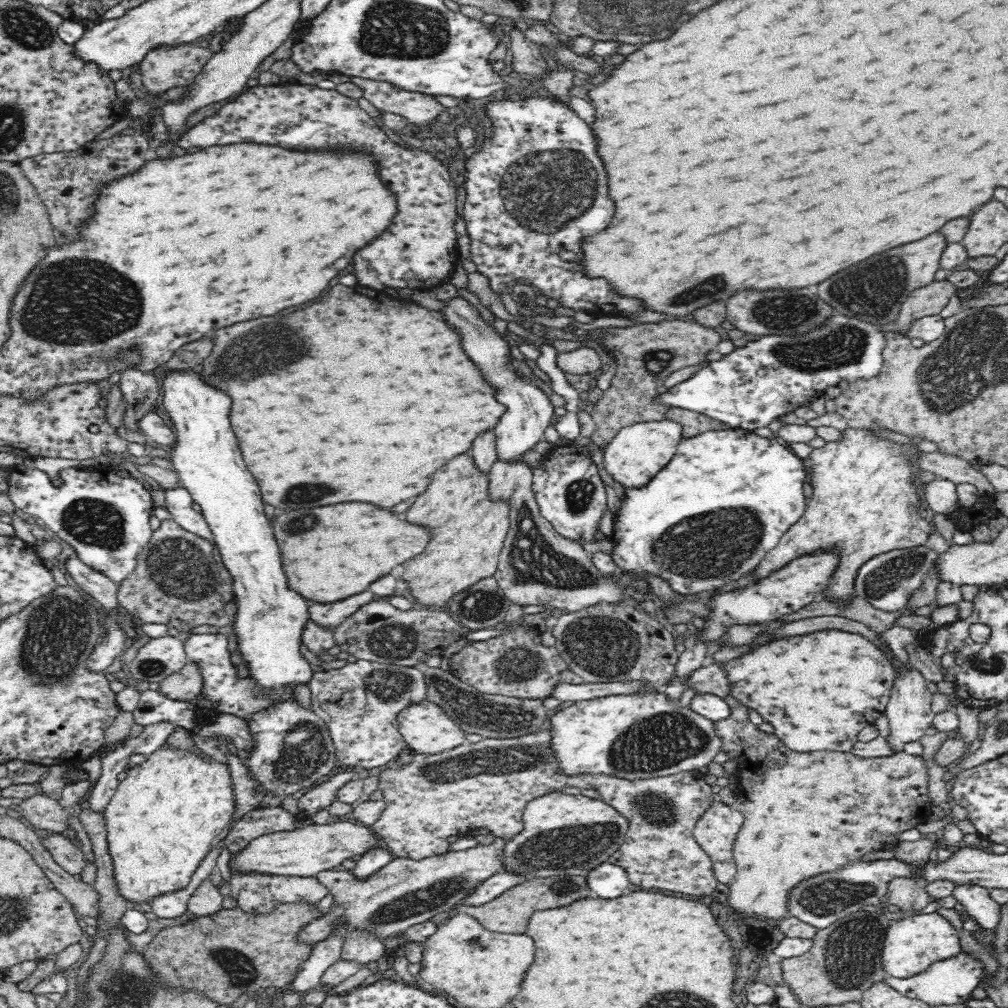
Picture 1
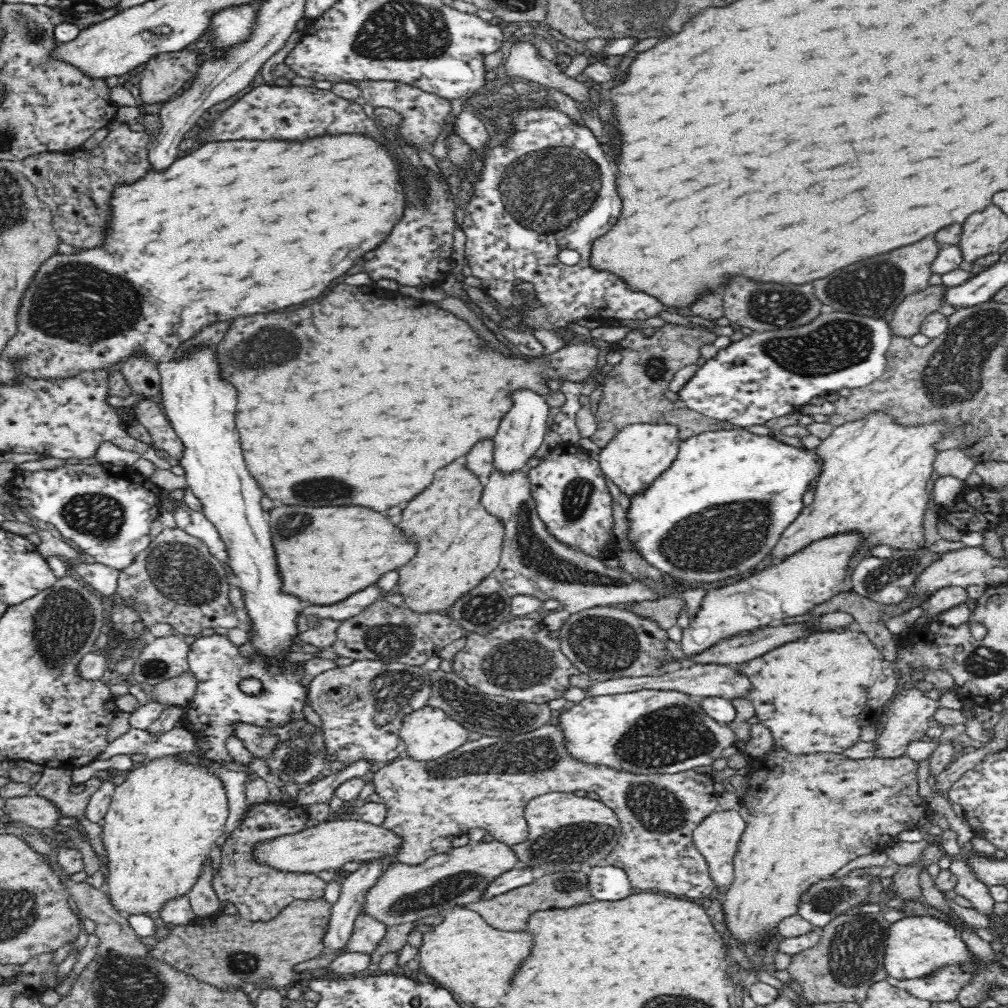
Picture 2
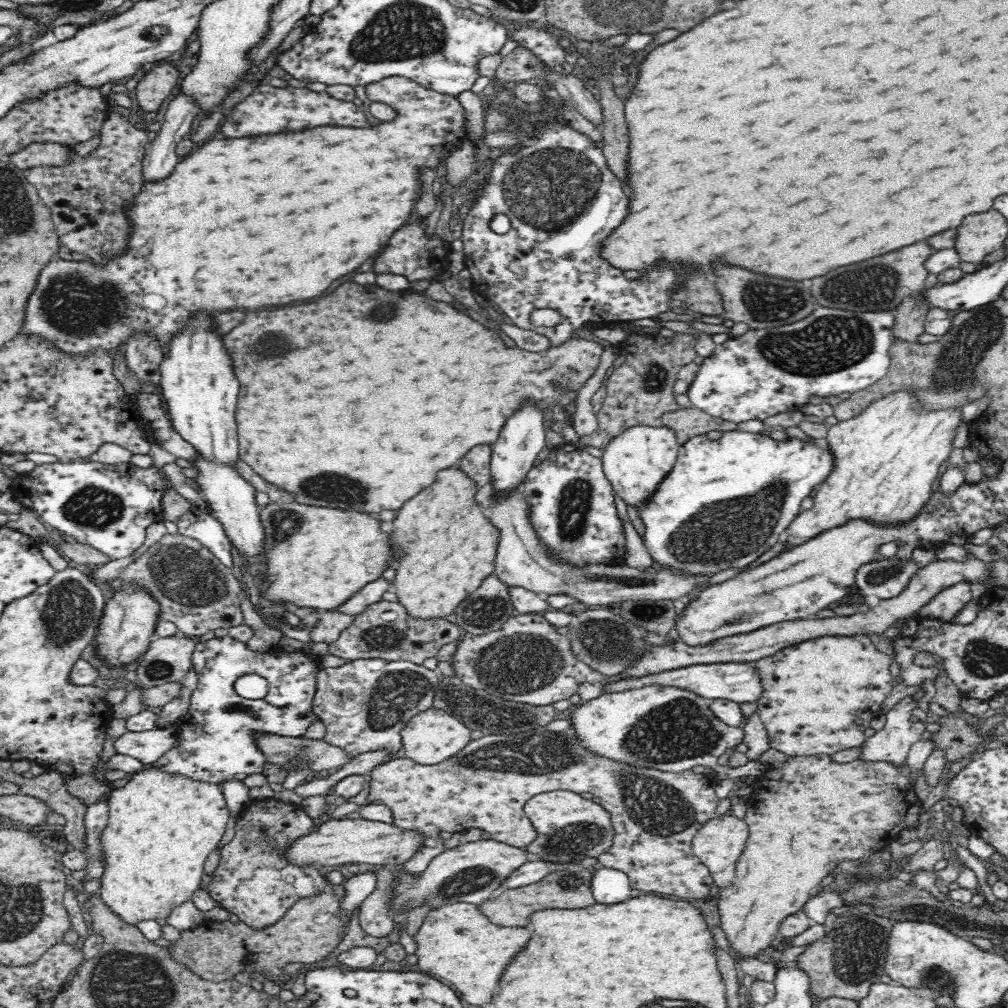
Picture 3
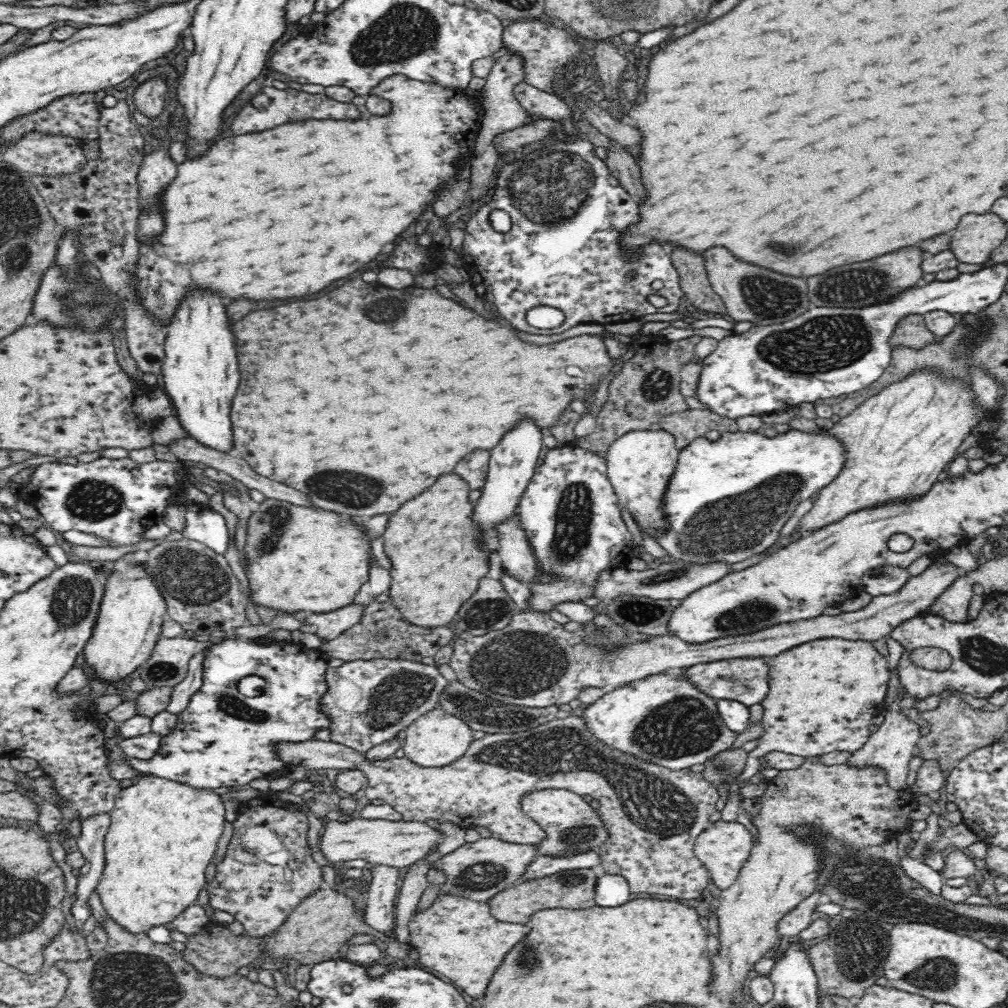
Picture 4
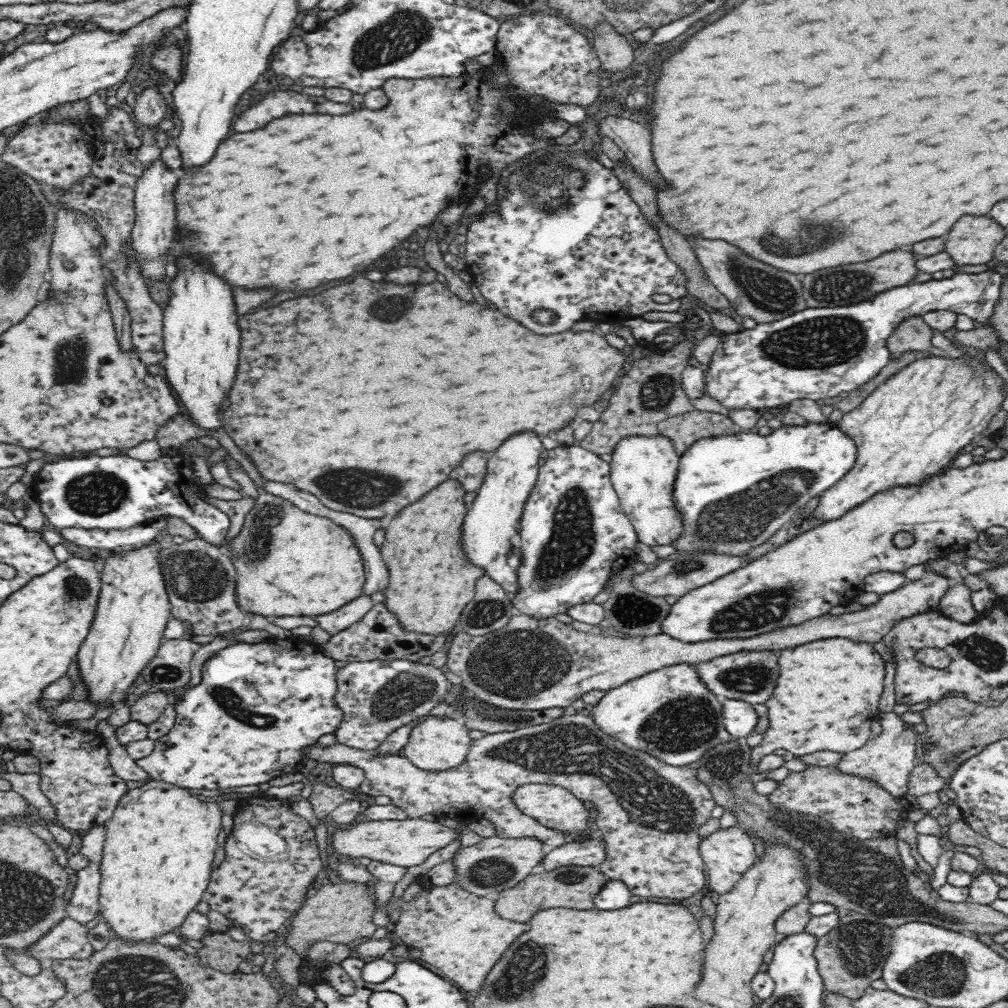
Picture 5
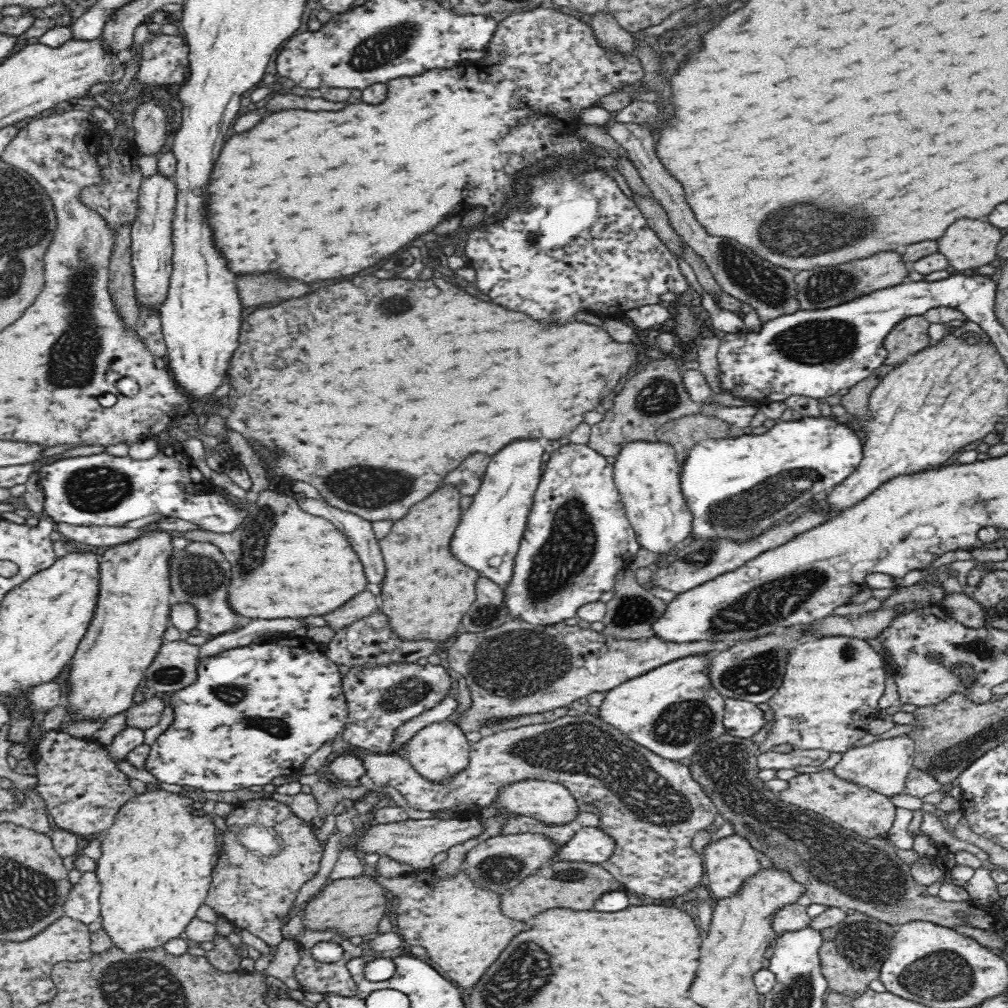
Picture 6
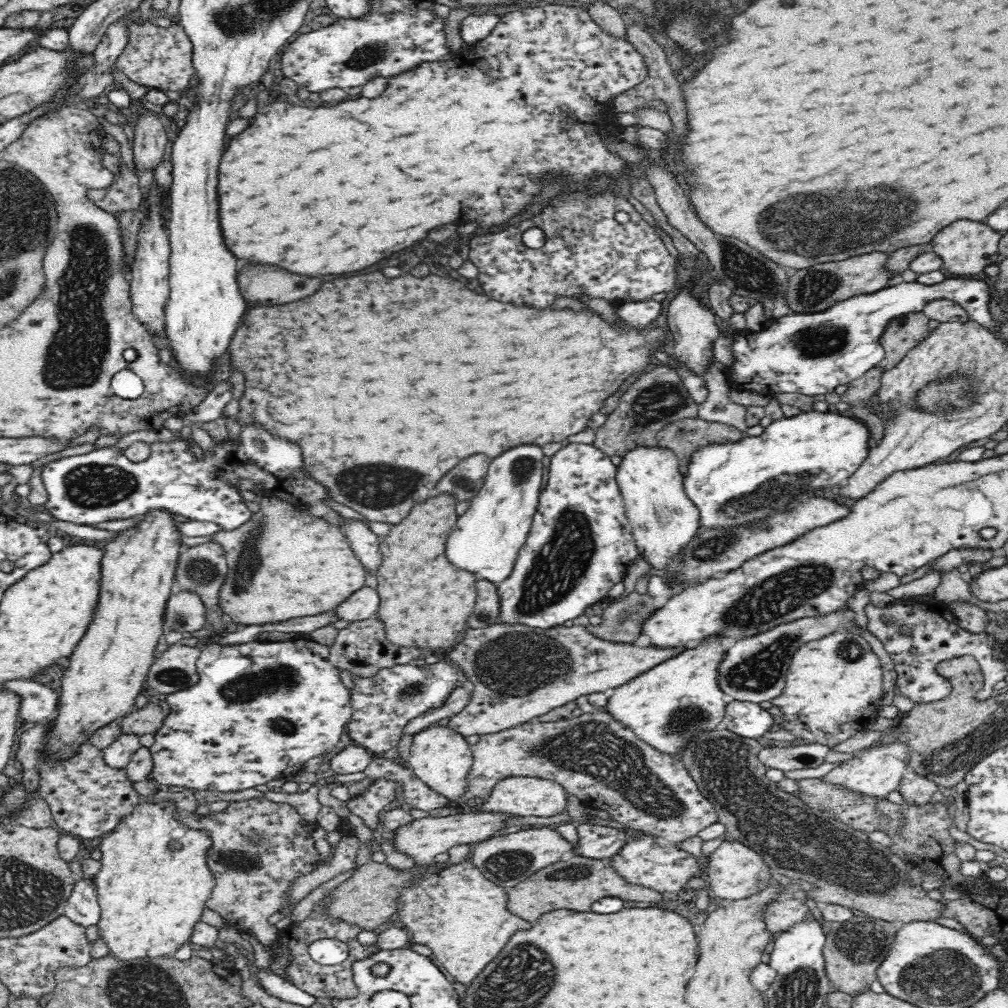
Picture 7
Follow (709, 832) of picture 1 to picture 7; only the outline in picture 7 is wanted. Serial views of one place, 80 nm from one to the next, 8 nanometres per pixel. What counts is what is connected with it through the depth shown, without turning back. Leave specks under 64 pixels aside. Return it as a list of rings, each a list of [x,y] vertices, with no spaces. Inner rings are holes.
[[[729,839],[723,841],[717,849],[708,855],[705,873],[707,875],[706,881],[709,884],[709,891],[712,897],[729,900],[740,900],[746,898],[746,896],[758,892],[760,888],[766,888],[766,884],[772,883],[775,879],[775,873],[753,848],[742,844],[741,841]]]

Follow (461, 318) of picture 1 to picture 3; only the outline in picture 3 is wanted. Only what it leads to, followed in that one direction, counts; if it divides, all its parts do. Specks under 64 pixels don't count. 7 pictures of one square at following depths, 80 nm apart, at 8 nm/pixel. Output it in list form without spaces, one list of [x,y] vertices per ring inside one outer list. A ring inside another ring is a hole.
[[[524,402],[522,410],[516,412],[514,416],[510,416],[510,420],[506,420],[506,424],[500,432],[500,438],[494,442],[491,452],[491,480],[494,480],[493,487],[497,492],[508,492],[523,484],[526,474],[534,466],[536,456],[546,446],[544,421],[548,413],[549,411],[534,406],[532,402]]]

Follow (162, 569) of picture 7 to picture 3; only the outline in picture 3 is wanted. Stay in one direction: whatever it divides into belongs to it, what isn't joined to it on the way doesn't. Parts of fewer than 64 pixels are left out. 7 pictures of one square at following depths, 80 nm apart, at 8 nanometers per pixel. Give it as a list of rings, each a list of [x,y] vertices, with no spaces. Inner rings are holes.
[[[125,588],[112,596],[104,610],[104,618],[95,642],[98,643],[98,654],[114,666],[123,666],[141,658],[149,648],[150,636],[155,634],[157,617],[159,616],[158,602],[154,601],[144,589]]]

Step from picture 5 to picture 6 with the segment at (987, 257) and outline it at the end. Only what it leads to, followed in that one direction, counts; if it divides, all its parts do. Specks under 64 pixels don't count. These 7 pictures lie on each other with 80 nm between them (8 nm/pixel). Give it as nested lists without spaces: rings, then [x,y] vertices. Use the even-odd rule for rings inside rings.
[[[962,218],[954,222],[938,242],[940,252],[954,270],[970,273],[971,269],[995,260],[1002,237],[1000,228],[990,222]]]

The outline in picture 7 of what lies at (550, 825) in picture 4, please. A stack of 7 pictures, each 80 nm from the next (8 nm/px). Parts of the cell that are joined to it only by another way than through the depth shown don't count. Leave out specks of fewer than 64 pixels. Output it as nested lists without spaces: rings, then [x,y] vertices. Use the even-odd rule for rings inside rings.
[[[517,776],[499,780],[496,783],[496,786],[492,789],[490,798],[482,803],[478,808],[478,811],[550,818],[566,811],[567,804],[567,790],[561,784],[543,778]]]

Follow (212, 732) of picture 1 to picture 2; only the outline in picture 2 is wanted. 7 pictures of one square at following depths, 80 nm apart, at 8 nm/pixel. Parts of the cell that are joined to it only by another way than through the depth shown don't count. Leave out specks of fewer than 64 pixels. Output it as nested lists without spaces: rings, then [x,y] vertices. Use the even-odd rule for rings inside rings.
[[[236,722],[236,724],[232,724],[232,728],[233,734],[255,757],[262,758],[262,756],[270,754],[279,744],[278,738],[269,734],[264,727],[257,727],[245,722]]]

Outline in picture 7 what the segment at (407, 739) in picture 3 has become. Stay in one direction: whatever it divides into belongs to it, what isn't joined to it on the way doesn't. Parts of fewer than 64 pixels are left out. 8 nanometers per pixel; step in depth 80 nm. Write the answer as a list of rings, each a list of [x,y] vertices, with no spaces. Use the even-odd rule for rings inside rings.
[[[434,724],[413,736],[406,764],[422,782],[446,796],[449,800],[458,800],[466,792],[466,776],[472,766],[472,749],[462,735],[448,725]]]

